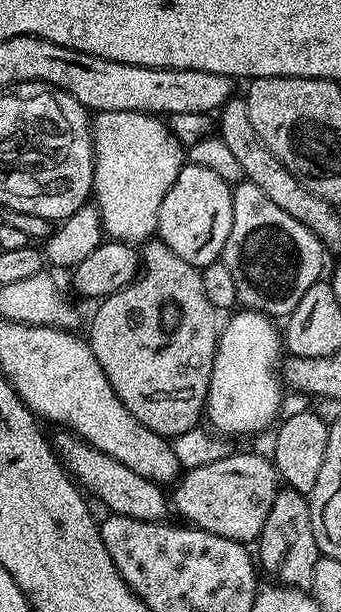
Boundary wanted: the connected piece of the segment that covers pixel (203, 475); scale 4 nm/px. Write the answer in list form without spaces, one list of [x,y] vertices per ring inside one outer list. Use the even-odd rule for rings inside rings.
[[[235,451],[220,462],[189,469],[185,476],[173,489],[172,504],[190,519],[187,521],[203,532],[222,536],[225,540],[252,542],[262,535],[272,498],[280,486],[280,477],[269,459],[253,456],[250,452]]]

